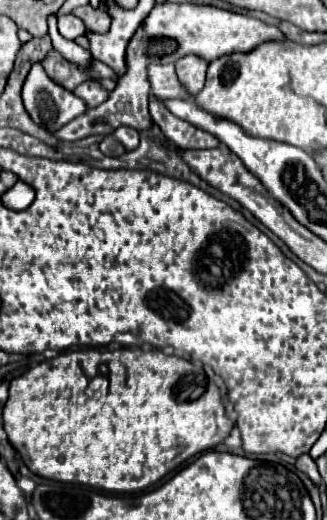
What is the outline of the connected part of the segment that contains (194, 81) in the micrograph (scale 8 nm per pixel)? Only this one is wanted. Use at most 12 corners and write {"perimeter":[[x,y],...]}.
{"perimeter":[[200,57],[176,61],[182,87],[194,97],[206,79]]}

